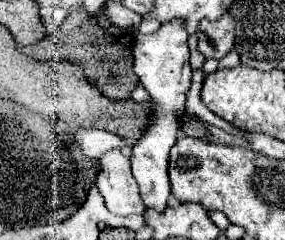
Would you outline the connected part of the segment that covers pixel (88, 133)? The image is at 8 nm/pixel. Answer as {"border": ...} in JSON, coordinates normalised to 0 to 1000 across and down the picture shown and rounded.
{"border":[[[337,533],[267,542],[260,583],[281,600],[288,633],[309,658],[344,658],[379,625],[421,625],[435,650],[463,658],[463,592],[449,592],[407,558],[365,550],[365,542],[337,542]]]}

